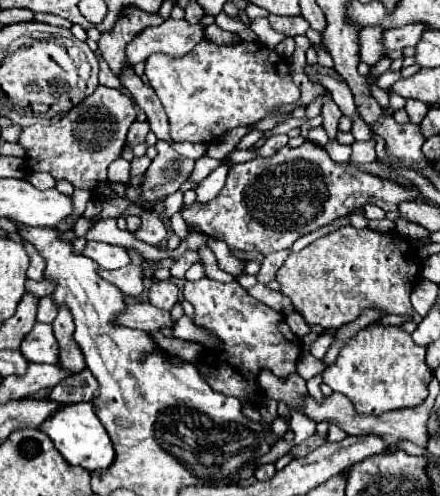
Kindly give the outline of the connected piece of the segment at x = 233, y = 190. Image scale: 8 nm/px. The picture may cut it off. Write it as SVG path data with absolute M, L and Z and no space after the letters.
M304 141L300 147L284 145L270 157L254 157L248 163L232 165L224 189L212 201L194 201L192 205L182 205L180 213L188 227L224 241L230 251L254 251L260 255L268 255L280 249L288 249L302 235L308 235L318 227L332 223L340 215L362 209L366 203L374 203L384 211L396 211L402 201L414 201L418 195L418 189L404 189L392 181L384 181L376 175L364 173L354 165L338 165L328 157L324 147L312 141Z

